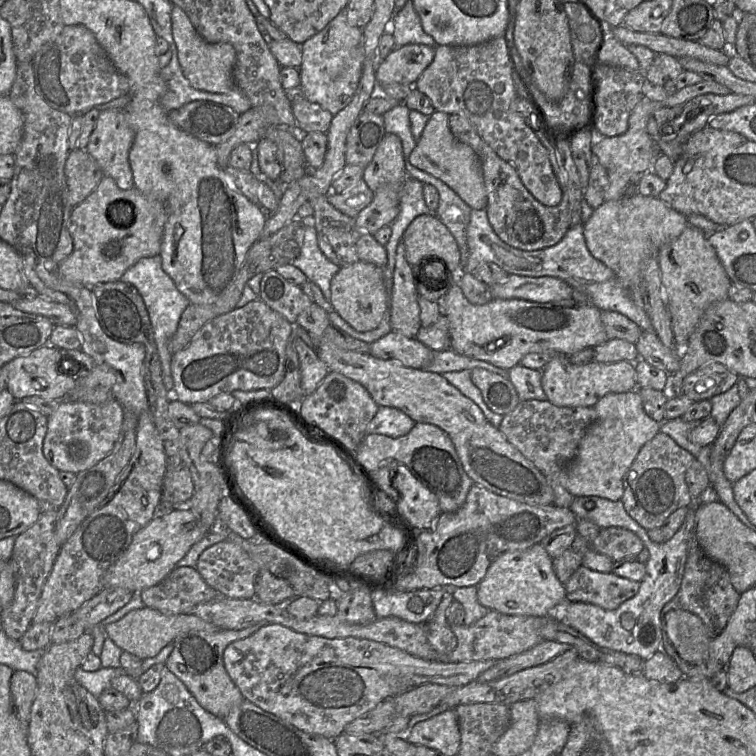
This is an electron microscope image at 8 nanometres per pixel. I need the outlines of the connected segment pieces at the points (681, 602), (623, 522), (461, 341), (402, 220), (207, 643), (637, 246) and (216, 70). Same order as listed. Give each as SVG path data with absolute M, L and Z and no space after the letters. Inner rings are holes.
M694 532L688 546L688 554L681 587L676 596L662 609L662 631L666 631L665 614L674 609L681 609L696 614L703 621L709 638L719 635L737 607L740 594L732 586L727 569L709 558L695 539Z
M575 496L570 507L577 519L585 519L600 529L621 527L634 532L646 544L651 540L641 525L626 512L621 500L611 501L598 496Z
M453 281L437 303L441 308L441 315L449 322L449 350L504 370L520 364L523 357L530 353L571 355L609 340L601 320L601 310L591 304L576 304L573 300L539 303L522 299L490 298L485 304L474 305L465 298L459 283Z
M407 176L400 189L400 212L391 224L392 234L385 245L387 264L382 269L382 279L389 292L389 300L393 285L396 250L402 241L406 228L414 218L421 214L435 214L435 212L429 210L425 203L423 197L424 185L419 180Z
M261 622L241 630L218 630L214 633L190 631L181 634L173 641L174 648L165 662L165 667L184 683L205 710L224 719L233 707L244 700L224 667L224 650L230 643L254 634L265 625L268 625L268 622Z
M630 185L627 187L626 194L619 199L618 201L605 201L601 206L599 206L597 209L593 211L590 218L583 223L583 230L584 230L584 237L586 246L591 253L591 255L596 258L597 260L604 263L606 266L608 266L610 269L614 271L616 276L619 278L619 280L622 283L623 288L628 293L630 298L633 300L633 302L638 307L643 307L643 296L642 296L642 284L641 284L641 270L644 262L651 256L654 256L656 254L659 254L660 249L667 243L673 241L675 238L677 238L683 230L688 225L687 217L680 212L674 210L669 205L665 204L662 200L660 200L658 197L645 197L638 193L638 185Z
M173 5L172 35L178 50L179 64L184 76L191 85L202 91L211 93L228 93L236 88L233 80L233 68L236 51L229 43L209 43L194 28L183 9Z

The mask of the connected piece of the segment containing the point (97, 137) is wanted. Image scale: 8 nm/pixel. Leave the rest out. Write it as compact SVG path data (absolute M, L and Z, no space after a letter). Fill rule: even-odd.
M108 108L100 111L86 147L103 174L113 178L123 190L134 187L128 161L133 141L134 131L128 125L123 110Z

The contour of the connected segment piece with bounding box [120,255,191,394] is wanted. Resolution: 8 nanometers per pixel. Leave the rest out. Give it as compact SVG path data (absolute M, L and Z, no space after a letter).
M160 255L142 258L124 272L120 278L120 281L135 286L144 300L150 320L152 322L154 339L157 345L161 364L163 382L165 387L172 394L172 354L169 351L169 341L177 331L182 313L191 303L188 298L176 288L170 276L163 271L161 262L162 259Z

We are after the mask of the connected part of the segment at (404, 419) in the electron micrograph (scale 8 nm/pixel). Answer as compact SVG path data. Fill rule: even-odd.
M379 407L366 428L366 435L379 434L399 438L408 434L416 423L404 412L392 407Z

